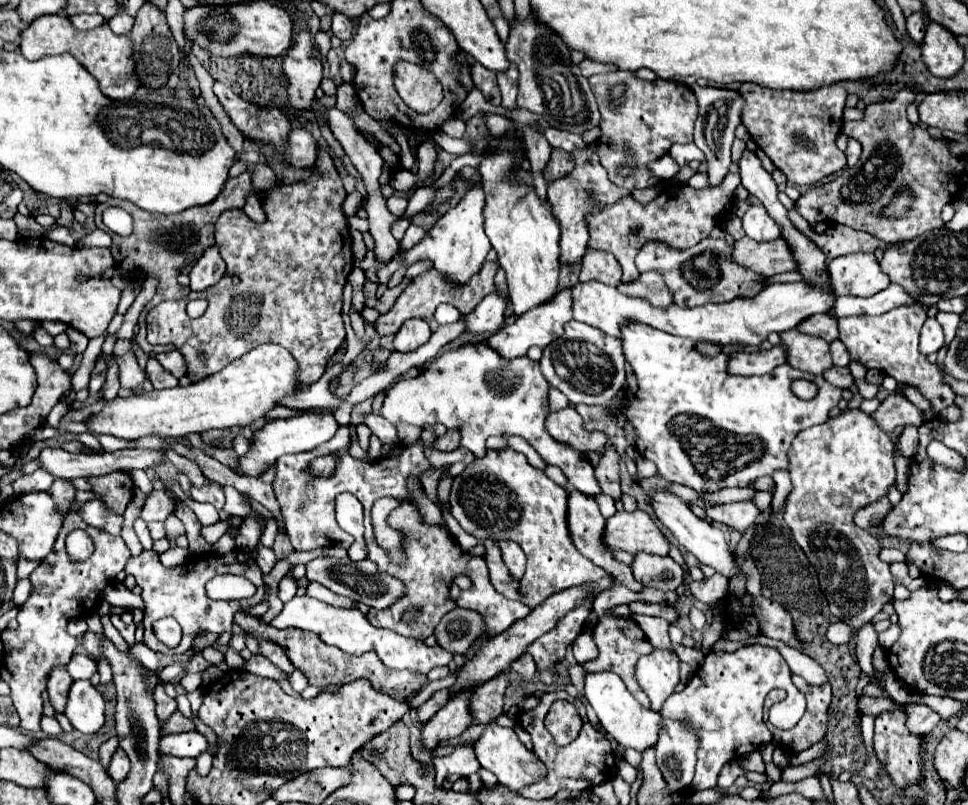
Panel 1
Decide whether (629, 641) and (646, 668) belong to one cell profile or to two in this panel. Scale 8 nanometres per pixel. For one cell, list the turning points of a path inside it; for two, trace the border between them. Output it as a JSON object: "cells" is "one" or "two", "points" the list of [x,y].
{"cells":"two","points":[[652,709],[650,699],[634,678],[634,670],[638,660],[651,653],[654,648]]}

